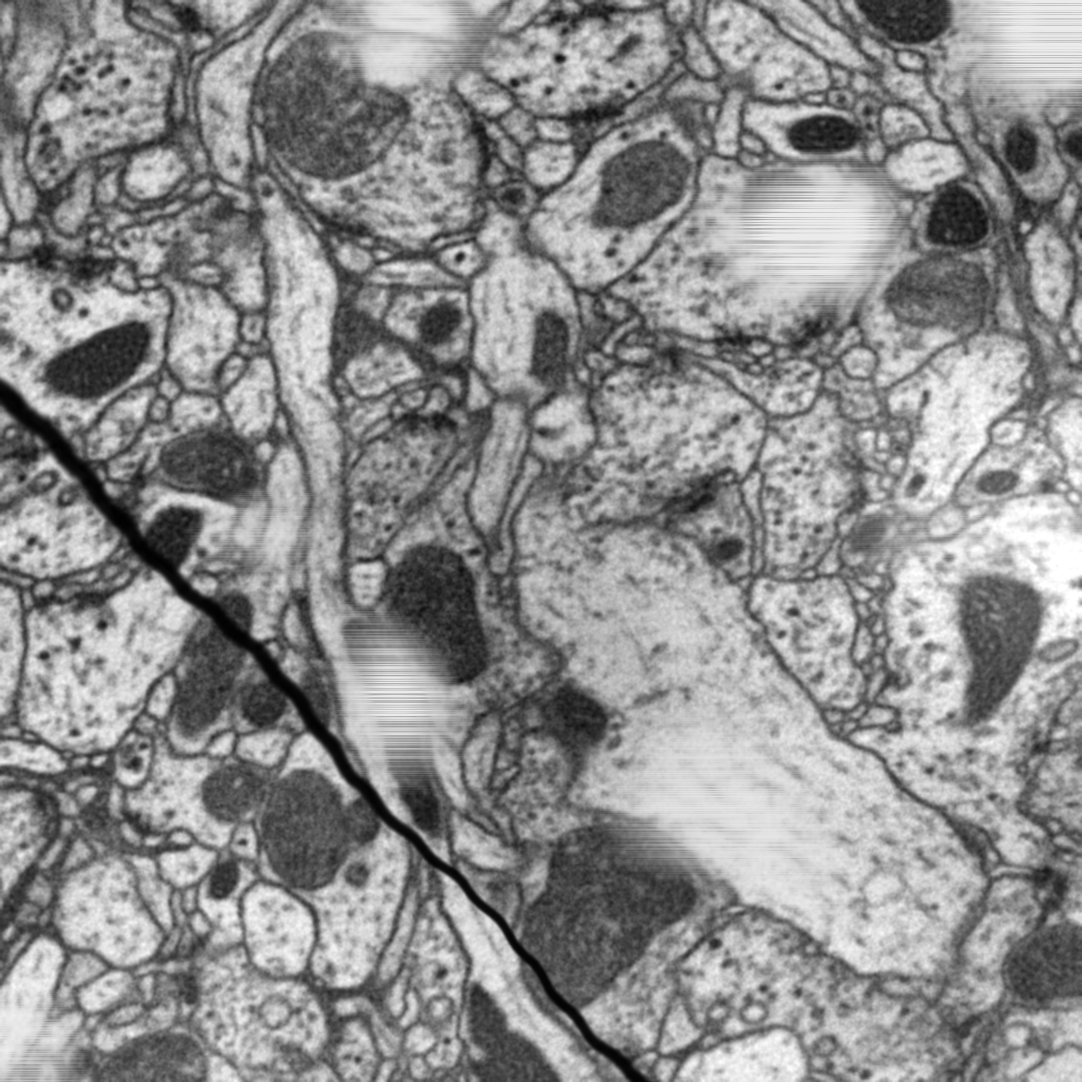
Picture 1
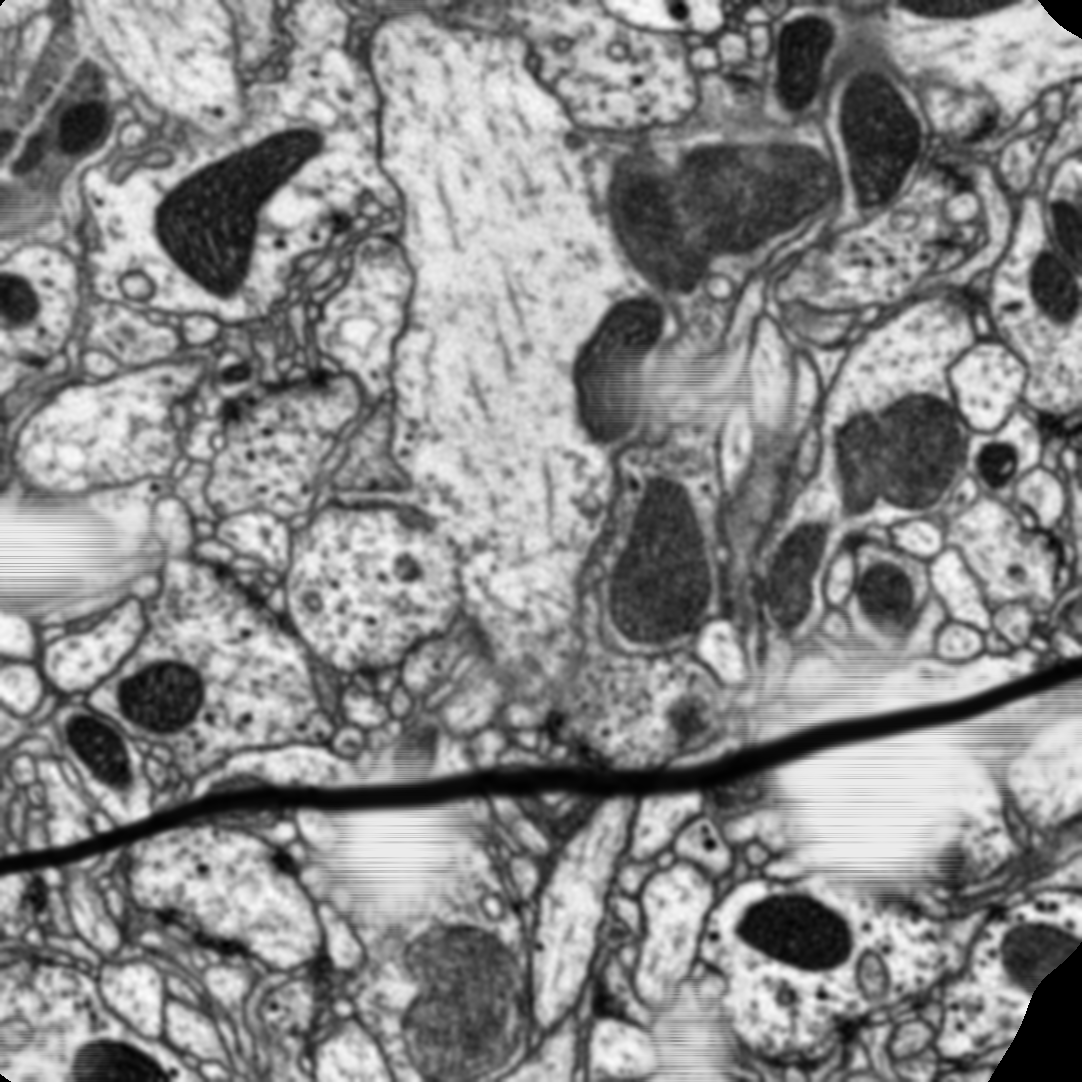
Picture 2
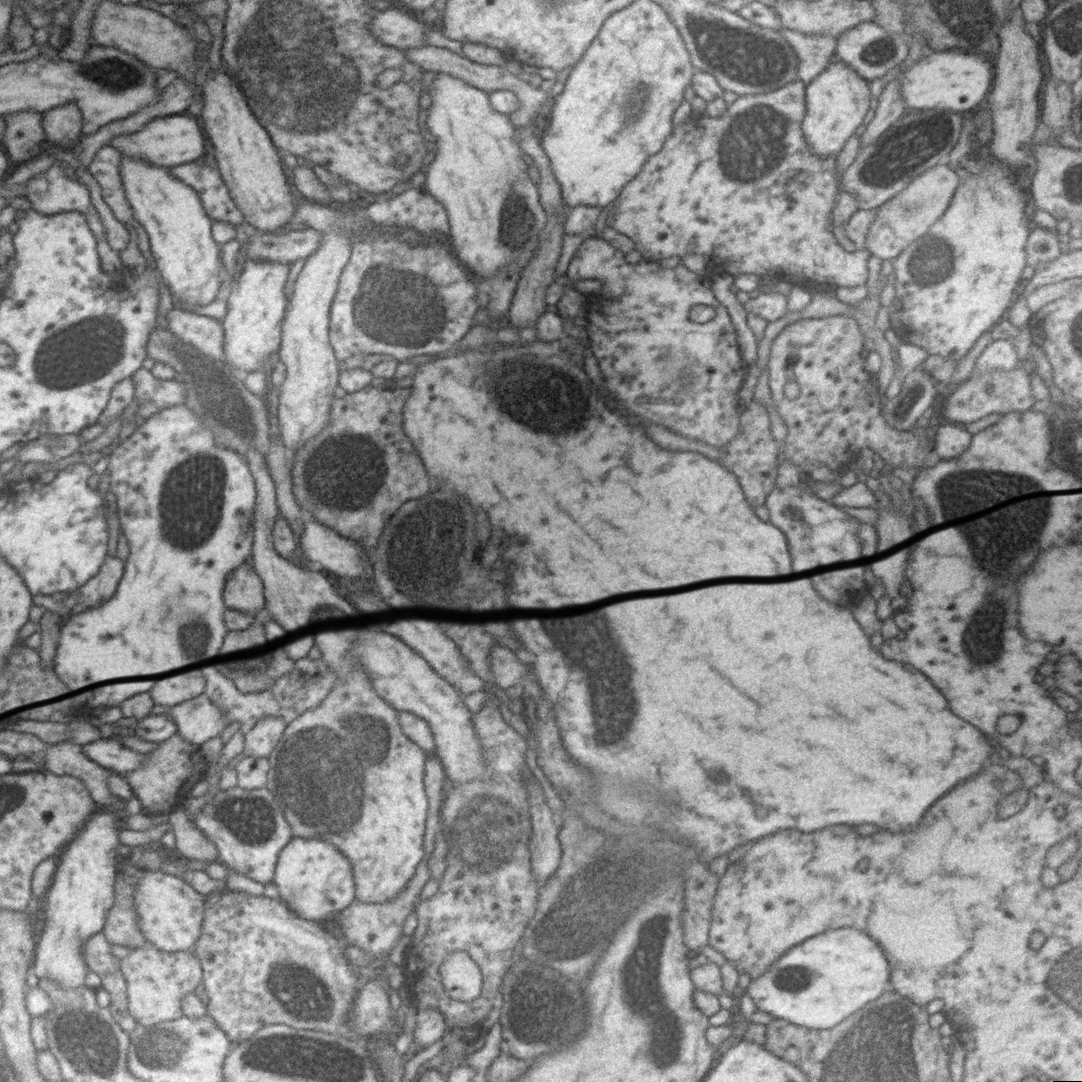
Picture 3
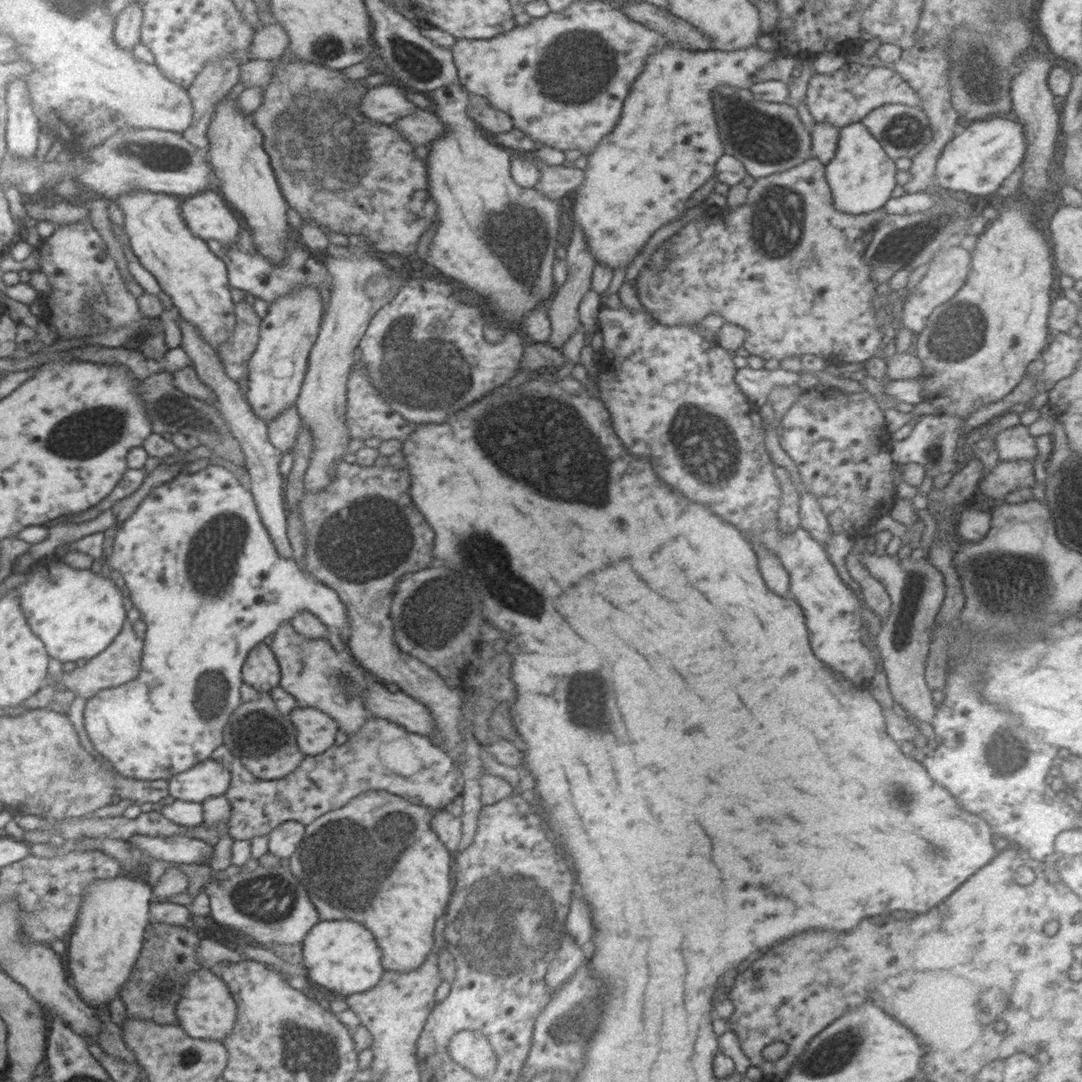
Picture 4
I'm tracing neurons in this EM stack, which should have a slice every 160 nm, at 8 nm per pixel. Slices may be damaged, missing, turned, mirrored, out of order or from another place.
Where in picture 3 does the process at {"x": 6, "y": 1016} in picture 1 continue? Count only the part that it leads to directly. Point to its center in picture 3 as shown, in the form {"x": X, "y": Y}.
{"x": 82, "y": 892}

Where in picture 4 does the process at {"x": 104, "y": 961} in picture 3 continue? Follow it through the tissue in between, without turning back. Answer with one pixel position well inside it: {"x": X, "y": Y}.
{"x": 44, "y": 975}

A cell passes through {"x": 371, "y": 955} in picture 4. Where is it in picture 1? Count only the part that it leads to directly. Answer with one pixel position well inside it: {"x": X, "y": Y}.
{"x": 280, "y": 934}

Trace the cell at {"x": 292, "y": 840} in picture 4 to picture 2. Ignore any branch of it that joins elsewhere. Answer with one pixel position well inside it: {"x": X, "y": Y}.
{"x": 923, "y": 539}

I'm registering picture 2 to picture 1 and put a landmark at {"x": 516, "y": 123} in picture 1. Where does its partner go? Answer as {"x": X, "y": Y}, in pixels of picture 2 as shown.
{"x": 316, "y": 873}

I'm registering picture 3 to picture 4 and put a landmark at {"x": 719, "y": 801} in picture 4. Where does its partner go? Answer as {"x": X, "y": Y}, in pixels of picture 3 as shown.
{"x": 698, "y": 716}

